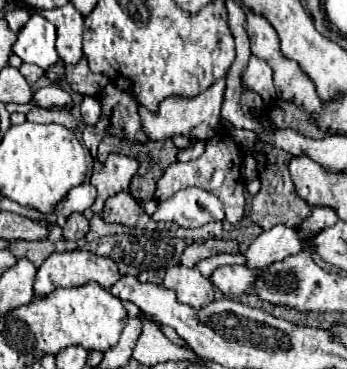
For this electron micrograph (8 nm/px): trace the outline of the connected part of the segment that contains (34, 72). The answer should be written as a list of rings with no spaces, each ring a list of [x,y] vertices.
[[[22,64],[22,66],[20,66],[20,72],[22,72],[22,76],[24,76],[28,82],[36,82],[36,80],[44,74],[44,70],[42,70],[40,66],[34,66],[34,64]]]

